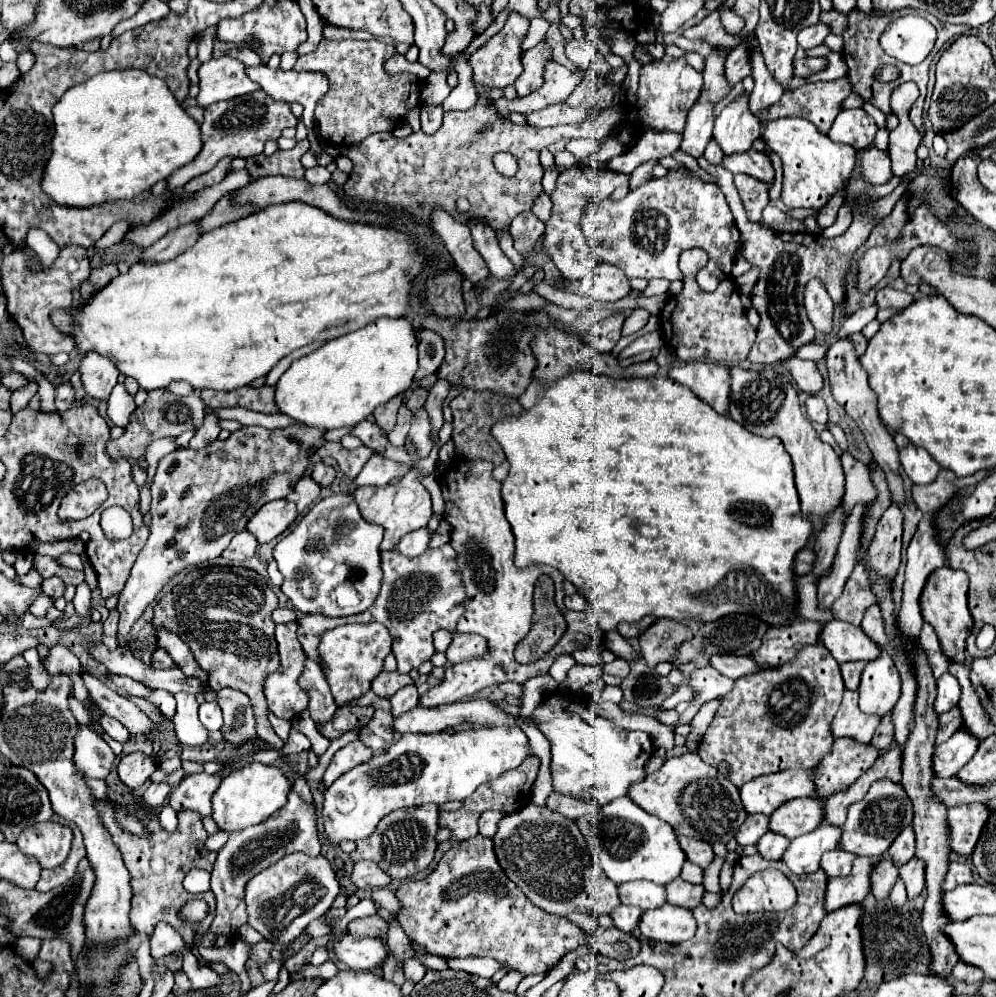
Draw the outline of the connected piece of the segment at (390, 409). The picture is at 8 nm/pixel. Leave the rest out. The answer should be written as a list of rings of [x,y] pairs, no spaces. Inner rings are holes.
[[[398,395],[394,397],[392,401],[388,401],[386,405],[380,405],[376,411],[374,411],[374,417],[376,417],[376,425],[388,435],[394,431],[394,425],[396,425],[396,411],[402,403],[402,397],[404,395]]]

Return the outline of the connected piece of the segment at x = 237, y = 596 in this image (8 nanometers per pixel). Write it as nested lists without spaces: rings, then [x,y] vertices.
[[[210,565],[190,571],[182,583],[164,593],[154,605],[152,625],[158,629],[172,629],[180,633],[184,643],[192,649],[198,665],[208,671],[208,687],[218,693],[222,687],[244,691],[252,701],[256,713],[258,737],[268,749],[280,749],[282,739],[272,731],[266,719],[264,677],[278,669],[278,649],[274,639],[272,611],[278,607],[278,597],[268,589],[266,581],[244,567]]]

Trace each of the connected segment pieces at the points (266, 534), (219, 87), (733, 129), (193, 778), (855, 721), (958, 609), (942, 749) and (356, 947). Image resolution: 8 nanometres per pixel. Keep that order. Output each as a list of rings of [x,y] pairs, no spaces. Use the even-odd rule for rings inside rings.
[[[278,499],[278,501],[270,501],[266,503],[246,525],[246,529],[260,541],[260,543],[268,543],[272,539],[276,539],[280,533],[284,533],[294,519],[298,517],[298,509],[286,501],[286,499]]]
[[[220,57],[210,59],[200,65],[198,77],[200,77],[200,93],[198,93],[198,105],[208,107],[218,101],[234,99],[252,91],[260,91],[260,85],[248,81],[248,75],[244,75],[244,63],[234,57]]]
[[[738,95],[716,117],[714,139],[726,155],[742,153],[752,147],[752,141],[760,137],[760,119],[748,113],[748,95]]]
[[[196,773],[188,775],[180,781],[178,787],[174,787],[168,795],[168,803],[176,809],[192,809],[200,813],[200,817],[212,815],[212,795],[220,787],[222,777],[208,775],[208,773]]]
[[[848,689],[844,693],[840,711],[836,713],[836,717],[832,721],[832,735],[834,737],[852,737],[860,743],[870,743],[878,723],[880,723],[880,717],[860,713],[858,691]]]
[[[940,567],[936,569],[936,573],[932,573],[932,577],[928,577],[924,585],[924,593],[920,595],[924,621],[928,621],[936,629],[944,653],[952,657],[952,661],[958,661],[958,663],[964,661],[964,641],[972,629],[972,617],[966,603],[966,591],[968,591],[968,575],[962,569]]]
[[[958,729],[944,745],[938,745],[934,751],[934,773],[936,777],[954,777],[980,747],[980,739],[968,729]]]
[[[346,935],[344,939],[336,941],[334,951],[340,961],[354,971],[374,971],[388,959],[384,943],[372,937]]]

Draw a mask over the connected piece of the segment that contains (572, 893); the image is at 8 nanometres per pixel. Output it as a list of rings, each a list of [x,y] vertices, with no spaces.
[[[534,803],[524,809],[506,815],[498,823],[498,833],[494,835],[494,851],[504,873],[524,891],[530,901],[552,913],[556,917],[566,917],[570,913],[584,915],[610,915],[612,909],[620,905],[618,885],[604,873],[598,877],[588,877],[590,851],[580,833],[578,825],[548,807],[538,807]]]

